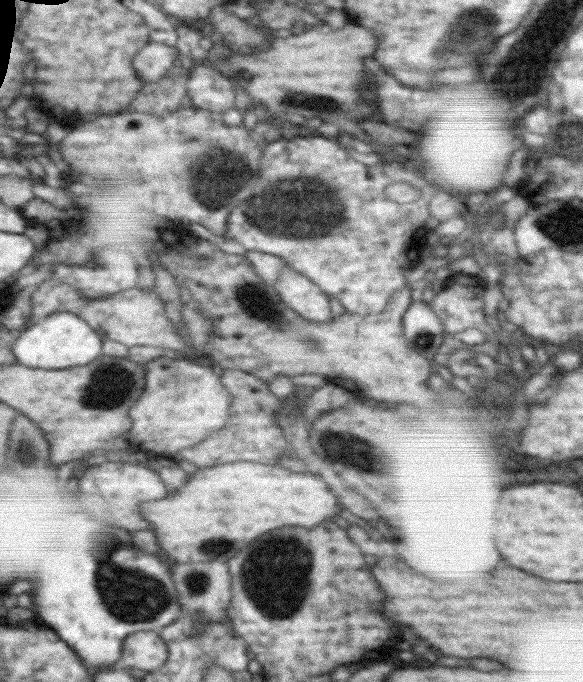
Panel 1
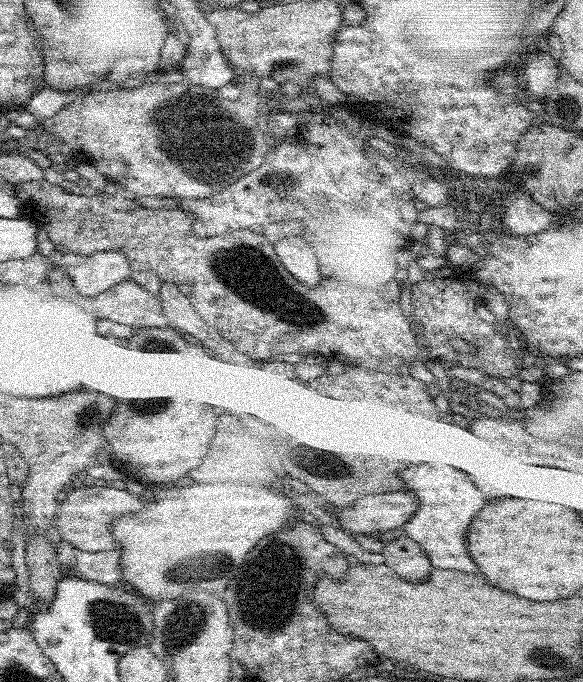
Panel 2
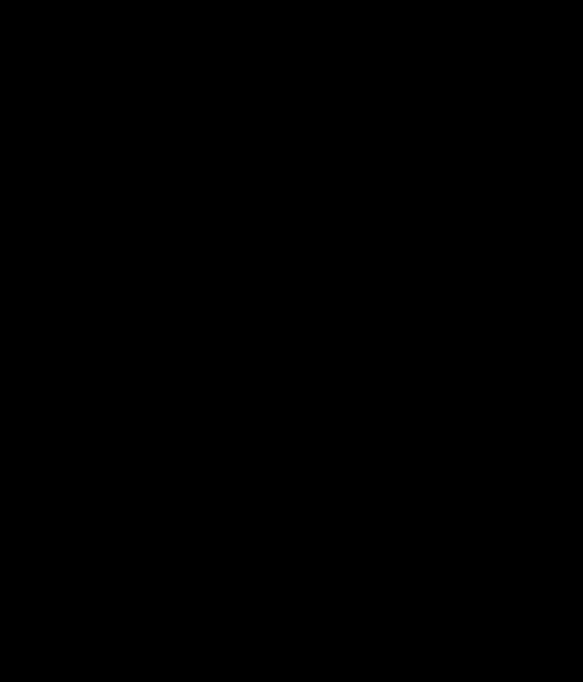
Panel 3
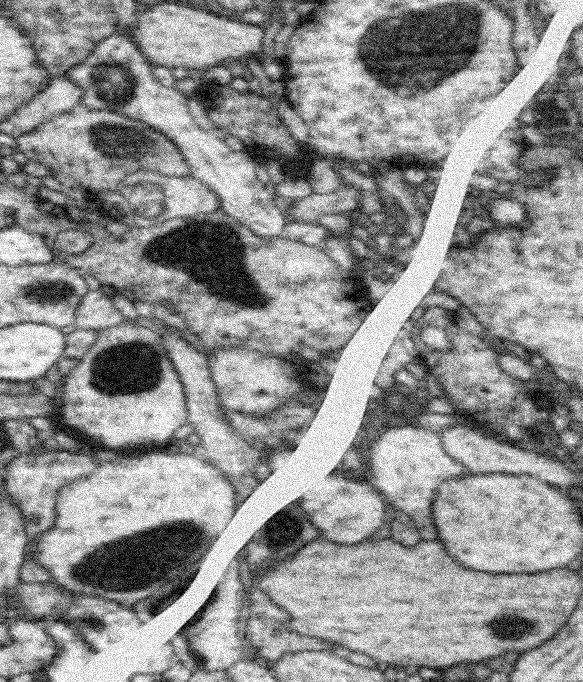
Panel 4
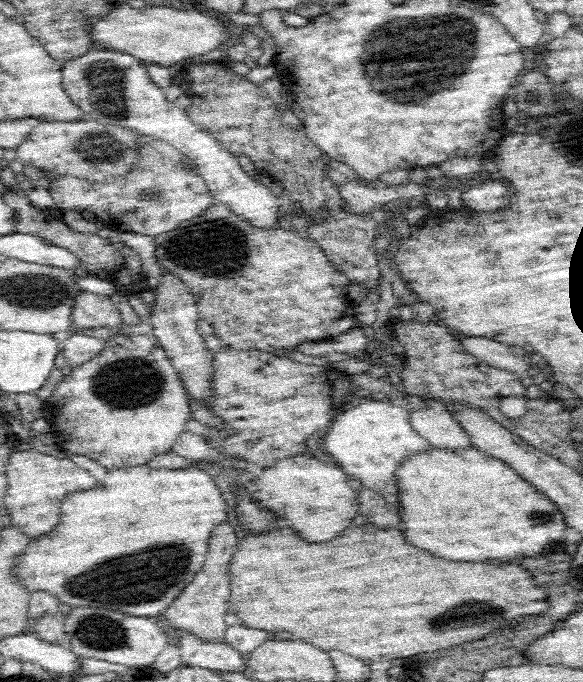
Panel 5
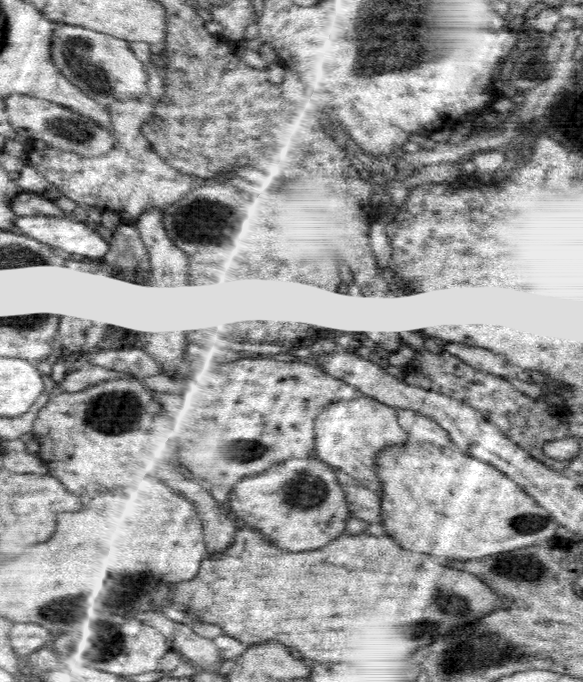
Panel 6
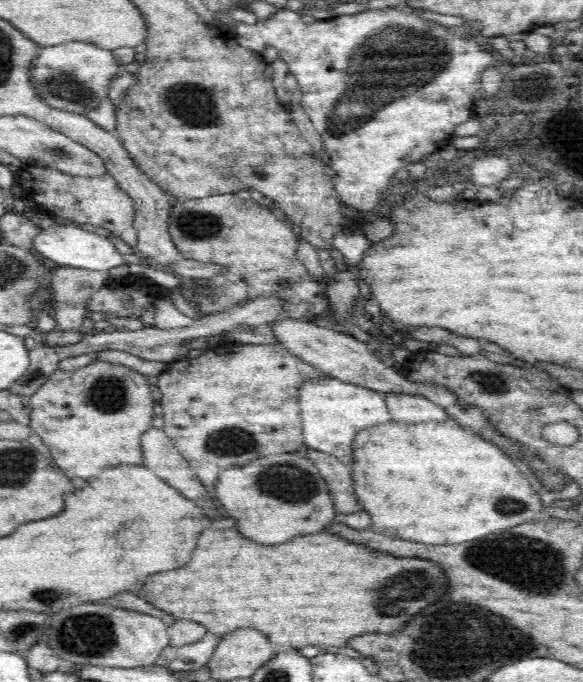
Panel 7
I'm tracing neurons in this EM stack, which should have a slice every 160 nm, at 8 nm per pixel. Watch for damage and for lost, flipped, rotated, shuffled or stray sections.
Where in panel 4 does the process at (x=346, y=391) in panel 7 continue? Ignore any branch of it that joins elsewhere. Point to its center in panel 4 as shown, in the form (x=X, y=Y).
(x=408, y=464)

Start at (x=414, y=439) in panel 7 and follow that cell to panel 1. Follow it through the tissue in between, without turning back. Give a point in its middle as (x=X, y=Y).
(x=554, y=533)

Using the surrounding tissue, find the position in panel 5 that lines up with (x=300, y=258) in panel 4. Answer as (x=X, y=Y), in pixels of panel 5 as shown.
(x=313, y=267)

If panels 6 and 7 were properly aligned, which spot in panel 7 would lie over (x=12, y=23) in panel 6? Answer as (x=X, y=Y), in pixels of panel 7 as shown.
(x=13, y=49)

